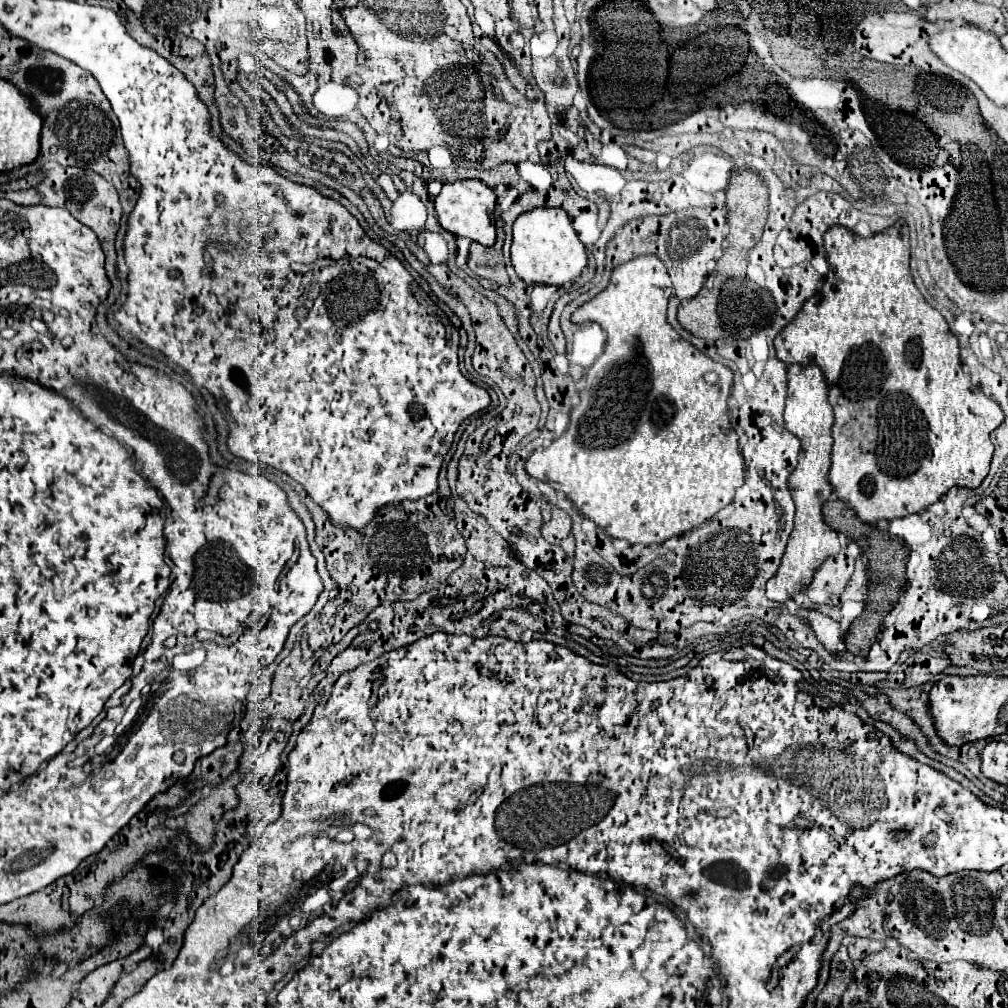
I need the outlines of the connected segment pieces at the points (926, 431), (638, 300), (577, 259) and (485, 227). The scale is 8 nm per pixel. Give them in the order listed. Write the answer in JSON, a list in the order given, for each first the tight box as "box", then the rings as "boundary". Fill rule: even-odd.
[{"box":[774,226,1004,524],"boundary":[[[830,226],[828,232],[824,234],[824,250],[826,250],[830,270],[824,278],[822,288],[802,304],[798,316],[776,336],[774,346],[776,346],[776,354],[782,356],[782,360],[788,366],[794,362],[798,362],[798,364],[812,364],[814,362],[814,364],[822,366],[822,370],[826,374],[828,388],[830,388],[828,400],[830,400],[830,404],[834,408],[834,416],[836,416],[834,426],[832,426],[834,446],[832,446],[832,468],[830,468],[828,478],[830,478],[830,484],[838,490],[838,498],[842,502],[848,502],[850,508],[854,508],[856,514],[864,522],[876,524],[878,518],[892,520],[892,518],[902,518],[902,516],[926,510],[928,506],[938,502],[940,496],[946,494],[952,486],[978,488],[990,470],[990,462],[992,462],[992,454],[994,454],[994,446],[990,442],[990,432],[1004,422],[1004,412],[998,406],[998,402],[994,402],[990,396],[986,396],[978,386],[974,386],[970,382],[970,374],[966,374],[962,370],[958,338],[950,332],[944,316],[924,300],[924,296],[920,294],[916,284],[912,282],[912,274],[908,268],[908,264],[910,264],[908,228],[890,226],[884,232],[878,232],[870,238],[862,238],[862,236],[854,236],[854,232],[850,232],[844,226]]]},{"box":[526,254,744,544],"boundary":[[[646,254],[646,256],[638,256],[638,258],[618,266],[612,272],[610,284],[598,296],[594,296],[590,302],[582,304],[572,314],[572,322],[590,320],[590,322],[598,322],[606,330],[606,334],[608,334],[606,352],[586,372],[586,384],[584,384],[584,390],[580,392],[578,406],[574,406],[574,410],[572,410],[568,430],[562,434],[562,438],[554,440],[548,448],[536,450],[526,460],[526,472],[532,478],[550,484],[554,490],[566,492],[566,496],[580,508],[580,512],[586,518],[590,518],[600,528],[604,528],[604,532],[610,534],[612,538],[622,538],[628,544],[660,544],[672,536],[680,536],[692,528],[698,528],[710,516],[714,516],[720,508],[730,504],[734,500],[736,488],[740,488],[744,484],[744,458],[738,450],[738,436],[736,436],[736,432],[730,424],[730,416],[728,416],[728,396],[730,396],[734,374],[728,366],[714,362],[704,352],[700,352],[696,346],[682,340],[680,334],[668,324],[666,306],[668,306],[670,294],[672,294],[672,282],[666,272],[666,266],[662,264],[662,260],[658,256]]]},{"box":[512,208,586,284],"boundary":[[[532,208],[516,218],[512,240],[512,266],[528,284],[570,284],[586,268],[586,246],[578,240],[572,218],[562,208]]]},{"box":[436,180,496,246],"boundary":[[[482,180],[448,182],[436,196],[436,212],[442,228],[446,228],[456,236],[466,236],[484,246],[492,246],[496,242],[496,228],[492,222],[494,208],[496,208],[496,194]]]}]

